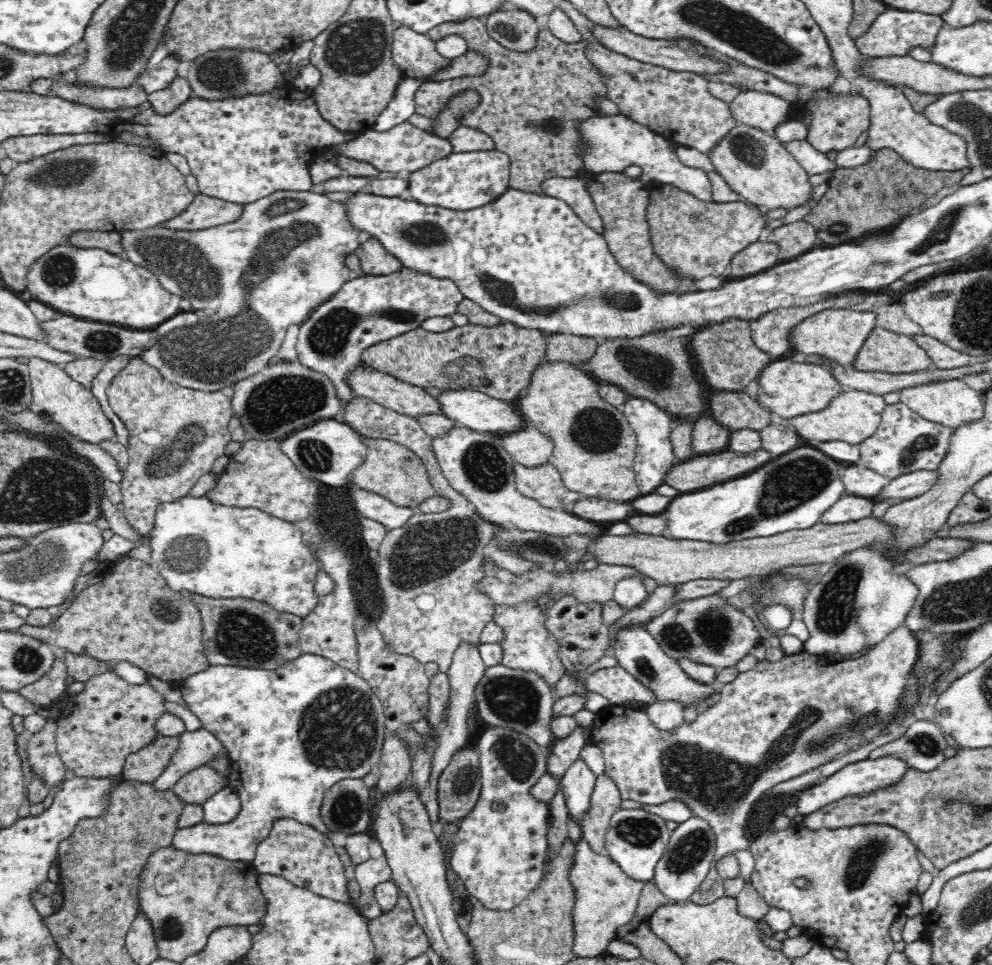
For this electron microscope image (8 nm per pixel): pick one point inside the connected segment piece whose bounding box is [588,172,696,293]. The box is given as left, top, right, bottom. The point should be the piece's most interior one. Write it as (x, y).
(621, 200)

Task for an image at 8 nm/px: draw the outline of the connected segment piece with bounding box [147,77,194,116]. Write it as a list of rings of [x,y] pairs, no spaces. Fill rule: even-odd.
[[[178,78],[168,90],[158,90],[149,94],[147,103],[157,116],[166,116],[174,114],[184,102],[188,102],[194,97],[193,90],[187,79]]]

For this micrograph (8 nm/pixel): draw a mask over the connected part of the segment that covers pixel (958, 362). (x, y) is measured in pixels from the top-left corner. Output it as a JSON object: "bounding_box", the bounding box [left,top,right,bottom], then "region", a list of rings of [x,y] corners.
{"bounding_box":[912,335,974,369],"region":[[[930,335],[912,336],[932,357],[934,366],[941,369],[962,368],[973,363],[974,359],[965,352],[950,348]]]}

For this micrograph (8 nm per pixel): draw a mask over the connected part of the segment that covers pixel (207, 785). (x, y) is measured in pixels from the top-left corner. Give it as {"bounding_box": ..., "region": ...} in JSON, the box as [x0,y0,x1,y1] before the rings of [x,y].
{"bounding_box":[173,765,234,804],"region":[[[202,765],[181,776],[173,786],[174,793],[186,801],[186,804],[203,804],[213,794],[232,785],[234,780],[226,781],[226,776],[216,770]]]}

